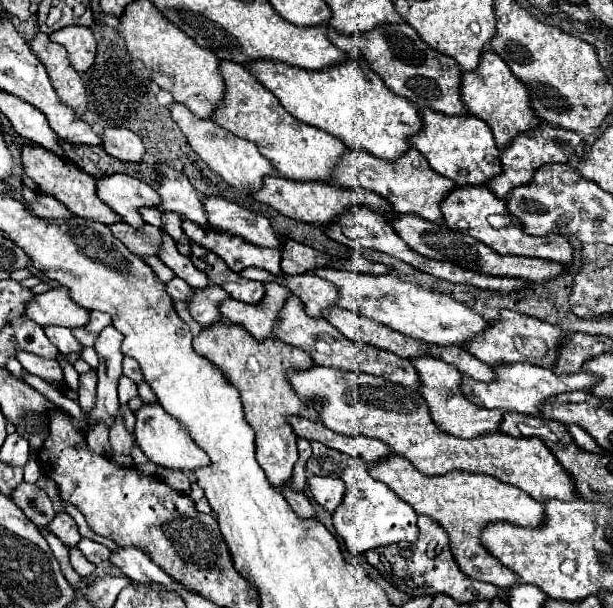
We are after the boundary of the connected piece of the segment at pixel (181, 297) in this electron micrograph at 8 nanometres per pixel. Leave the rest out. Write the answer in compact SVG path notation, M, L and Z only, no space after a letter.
M175 277L171 283L167 283L165 289L177 301L187 301L189 303L189 299L193 299L193 289L183 279L179 279L179 277Z

